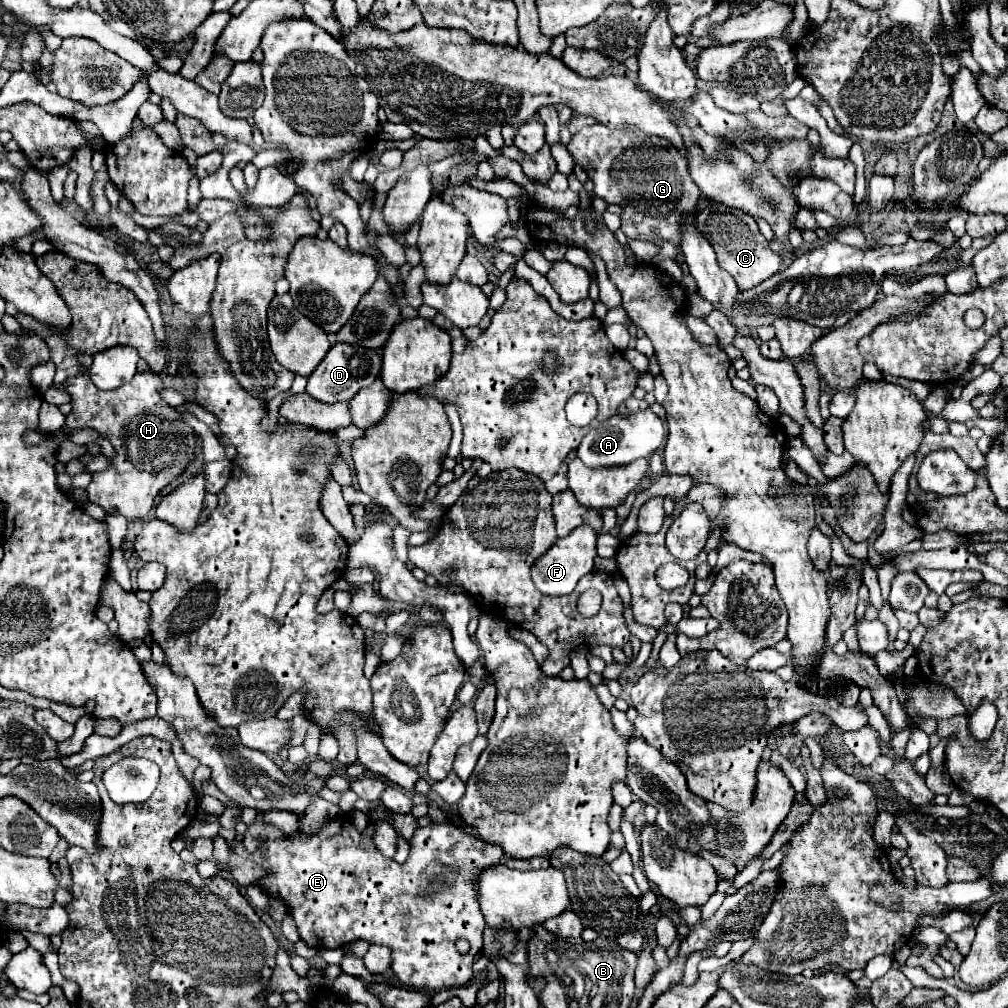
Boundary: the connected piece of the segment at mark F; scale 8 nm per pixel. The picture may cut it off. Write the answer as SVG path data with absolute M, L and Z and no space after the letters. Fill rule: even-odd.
M576 527L568 537L558 539L534 565L532 569L532 579L534 585L544 593L544 595L552 595L552 597L560 597L560 595L570 595L576 587L576 583L580 581L580 577L584 577L586 573L590 573L594 569L594 557L596 557L596 531L592 527Z

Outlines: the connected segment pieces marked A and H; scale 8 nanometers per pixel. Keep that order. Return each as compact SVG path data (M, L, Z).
M652 409L636 411L628 417L614 415L590 429L590 433L582 439L582 443L578 447L578 457L582 459L582 463L586 467L592 467L592 469L622 467L622 465L628 465L628 463L640 459L640 457L652 455L660 447L664 437L666 437L664 423L660 421L658 415L652 413Z
M78 355L82 373L62 383L72 405L72 411L66 415L66 427L90 427L114 447L114 457L108 457L108 467L100 473L92 473L92 483L86 489L88 501L100 505L106 513L118 513L130 521L146 519L154 507L156 495L194 461L196 433L184 423L182 413L160 397L160 391L166 385L156 373L136 373L132 383L116 389L116 393L100 391L86 375L90 363L90 355Z

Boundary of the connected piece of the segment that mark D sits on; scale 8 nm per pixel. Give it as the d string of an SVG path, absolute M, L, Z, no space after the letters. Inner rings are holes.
M336 343L328 351L326 359L312 371L308 377L306 393L312 395L314 399L322 403L340 403L340 401L350 401L362 387L368 387L380 377L380 351L368 351L358 345L348 345L348 343Z

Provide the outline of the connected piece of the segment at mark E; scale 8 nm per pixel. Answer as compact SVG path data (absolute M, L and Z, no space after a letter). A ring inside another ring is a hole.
M256 817L244 835L244 845L250 853L254 853L260 839L266 845L264 859L268 865L268 877L264 879L264 889L268 893L280 893L298 925L300 937L314 949L336 949L356 939L364 939L392 949L392 969L404 987L438 991L442 987L466 985L472 979L470 965L474 955L482 949L482 929L486 927L478 905L478 891L474 891L474 879L478 879L478 871L482 871L482 867L500 865L504 857L502 847L466 833L452 821L432 821L428 827L418 827L414 831L412 851L404 865L398 865L394 859L384 857L372 843L372 825L368 825L364 833L358 833L346 819L348 817L338 817L324 823L322 831L314 837L304 833L286 837L278 827L266 825L260 817ZM458 939L466 939L470 943L470 951L466 955L458 953Z

